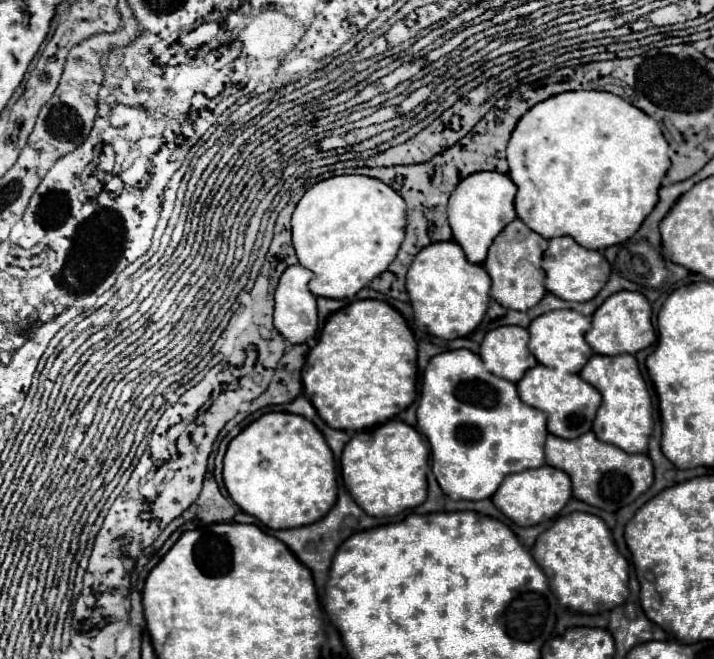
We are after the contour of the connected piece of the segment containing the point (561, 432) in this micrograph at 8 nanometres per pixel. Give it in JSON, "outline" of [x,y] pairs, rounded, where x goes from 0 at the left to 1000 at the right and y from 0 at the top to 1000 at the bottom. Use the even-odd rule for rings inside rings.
{"outline":[[[752,552],[749,558],[738,561],[732,577],[724,580],[727,604],[766,628],[766,653],[783,665],[808,665],[828,653],[828,643],[833,637],[833,625],[839,619],[839,595],[828,589],[819,577],[814,577],[808,568],[783,564],[777,558],[766,558],[761,552]]]}

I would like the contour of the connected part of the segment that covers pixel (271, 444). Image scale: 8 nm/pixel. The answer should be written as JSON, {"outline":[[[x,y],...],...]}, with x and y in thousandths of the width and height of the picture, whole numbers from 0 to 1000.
{"outline":[[[374,625],[324,668],[312,728],[324,759],[380,804],[438,795],[472,759],[471,701],[461,674],[438,640],[402,625]]]}

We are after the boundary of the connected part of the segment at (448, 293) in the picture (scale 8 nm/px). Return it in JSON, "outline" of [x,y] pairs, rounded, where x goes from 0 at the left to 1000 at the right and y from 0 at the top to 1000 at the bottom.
{"outline":[[[609,367],[592,376],[570,416],[570,446],[583,492],[591,502],[620,513],[657,510],[676,486],[688,455],[688,422],[676,404],[660,401],[640,367]]]}

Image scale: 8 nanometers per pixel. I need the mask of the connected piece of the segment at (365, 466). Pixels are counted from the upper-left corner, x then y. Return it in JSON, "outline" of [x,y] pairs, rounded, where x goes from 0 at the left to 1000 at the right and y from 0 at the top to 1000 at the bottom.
{"outline":[[[545,637],[520,653],[500,656],[478,692],[478,722],[494,759],[525,786],[556,783],[595,762],[601,683],[592,662],[562,637]]]}

